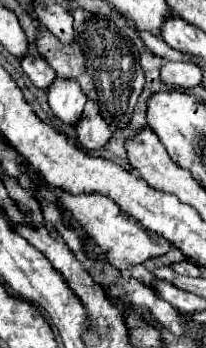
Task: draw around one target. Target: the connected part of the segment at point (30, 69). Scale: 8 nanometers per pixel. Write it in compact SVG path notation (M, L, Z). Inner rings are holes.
M26 56L26 60L22 60L22 68L28 74L28 78L42 90L48 90L56 80L56 72L42 58Z

